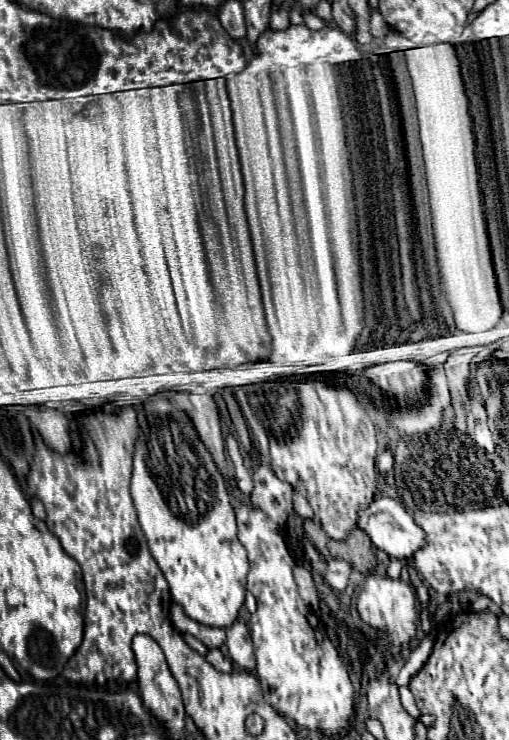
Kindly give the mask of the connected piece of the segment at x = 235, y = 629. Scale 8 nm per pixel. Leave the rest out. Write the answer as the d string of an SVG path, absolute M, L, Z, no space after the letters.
M235 621L227 629L225 645L229 649L229 657L233 659L233 663L237 663L239 667L243 667L247 671L255 669L255 649L253 649L251 635L243 621Z

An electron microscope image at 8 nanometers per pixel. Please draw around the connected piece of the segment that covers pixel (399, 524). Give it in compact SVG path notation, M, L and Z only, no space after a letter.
M391 497L375 499L359 515L359 527L371 537L371 541L377 549L385 551L389 557L395 557L395 559L409 559L409 557L415 555L415 551L419 551L427 545L425 531L415 523L413 515L405 509L405 505L397 499L391 499Z

